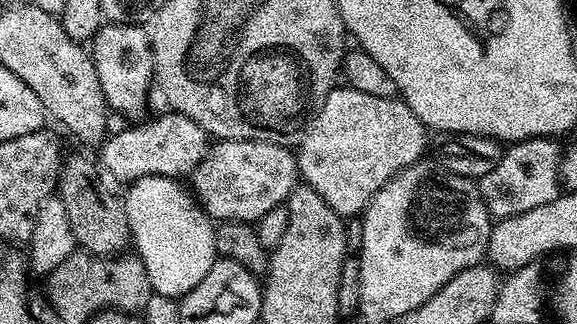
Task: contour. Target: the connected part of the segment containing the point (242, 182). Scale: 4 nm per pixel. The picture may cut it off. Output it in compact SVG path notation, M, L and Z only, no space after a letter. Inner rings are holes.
M225 138L217 141L205 153L204 158L190 171L192 178L191 193L200 205L200 209L209 219L223 222L243 222L255 224L266 212L283 207L289 192L298 184L296 155L287 145L278 142L255 142L254 140L234 140Z

